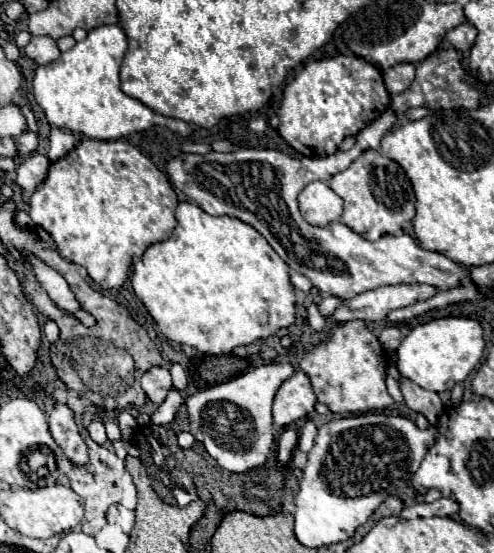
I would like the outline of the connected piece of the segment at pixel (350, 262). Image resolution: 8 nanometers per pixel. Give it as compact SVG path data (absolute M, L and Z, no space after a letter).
M389 109L361 131L361 137L351 151L337 151L321 159L293 159L271 149L235 149L229 153L209 151L205 155L181 153L167 161L167 175L179 191L209 215L231 215L255 227L291 269L309 277L325 295L351 299L363 291L399 283L427 283L441 291L453 289L455 285L469 285L463 279L465 269L459 263L441 253L423 249L417 239L407 233L383 235L377 241L369 241L339 221L315 227L299 213L297 195L307 183L329 181L331 175L347 169L359 153L365 149L377 149L393 123L395 113Z

